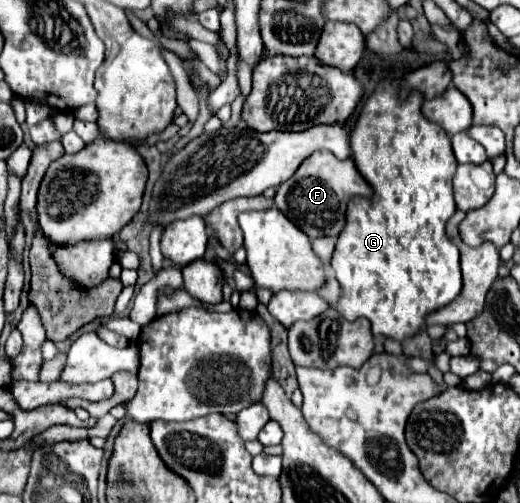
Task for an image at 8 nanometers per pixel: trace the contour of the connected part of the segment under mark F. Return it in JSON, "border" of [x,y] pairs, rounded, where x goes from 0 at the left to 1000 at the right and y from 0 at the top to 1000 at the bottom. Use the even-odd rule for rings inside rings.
{"border":[[[606,302],[571,334],[571,342],[533,374],[529,410],[594,473],[648,473],[663,449],[663,414],[675,390],[710,394],[717,374],[690,346],[679,314],[652,318],[637,302]]]}

